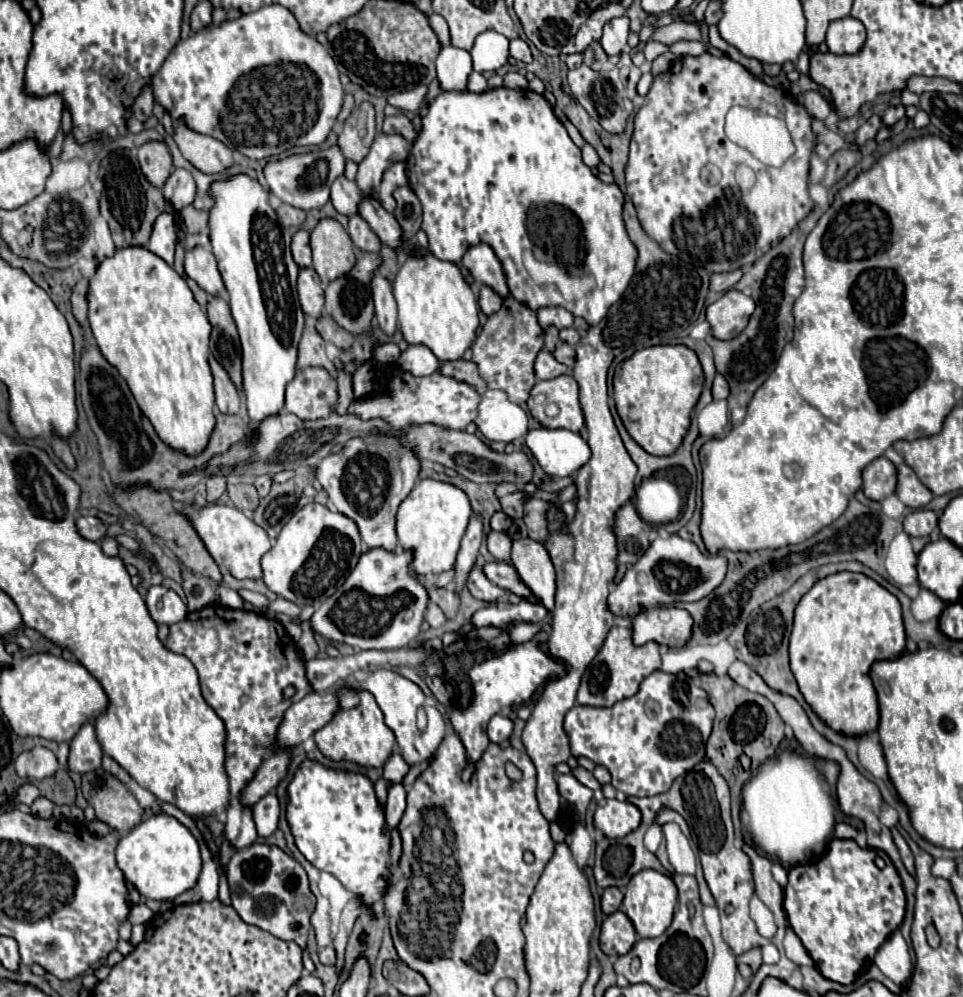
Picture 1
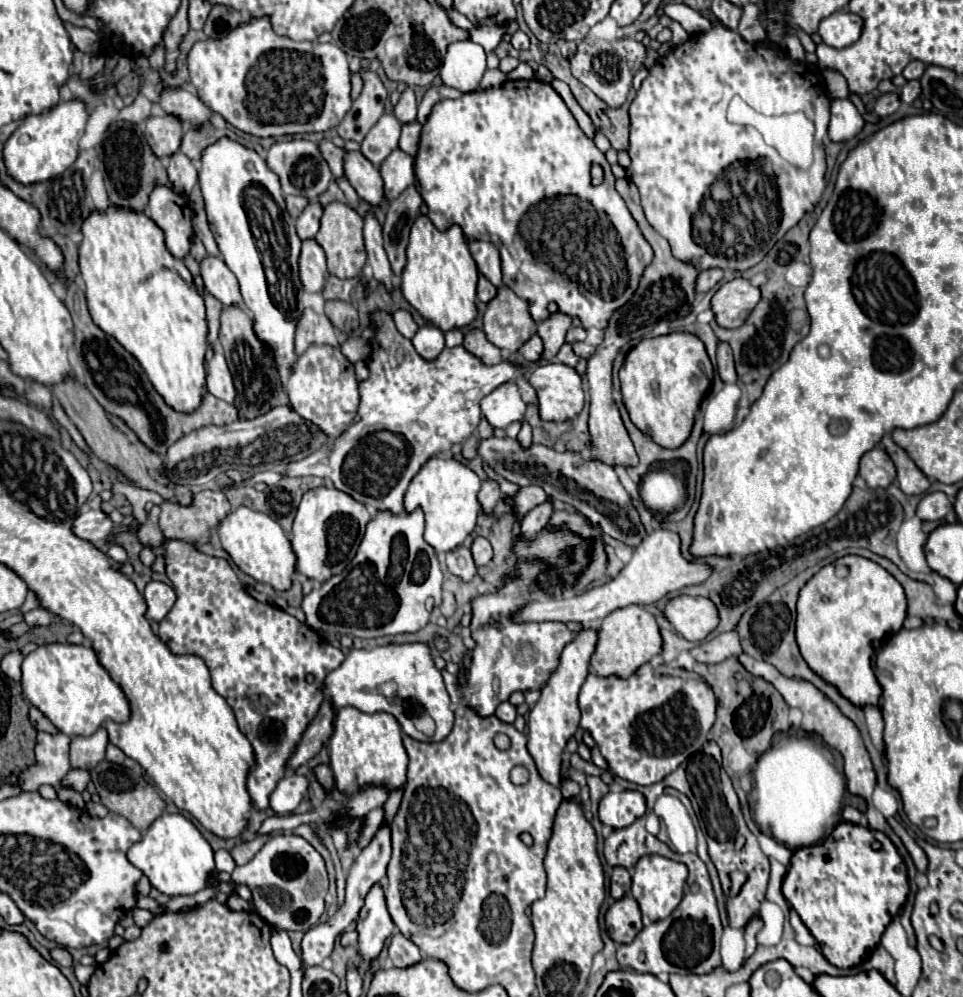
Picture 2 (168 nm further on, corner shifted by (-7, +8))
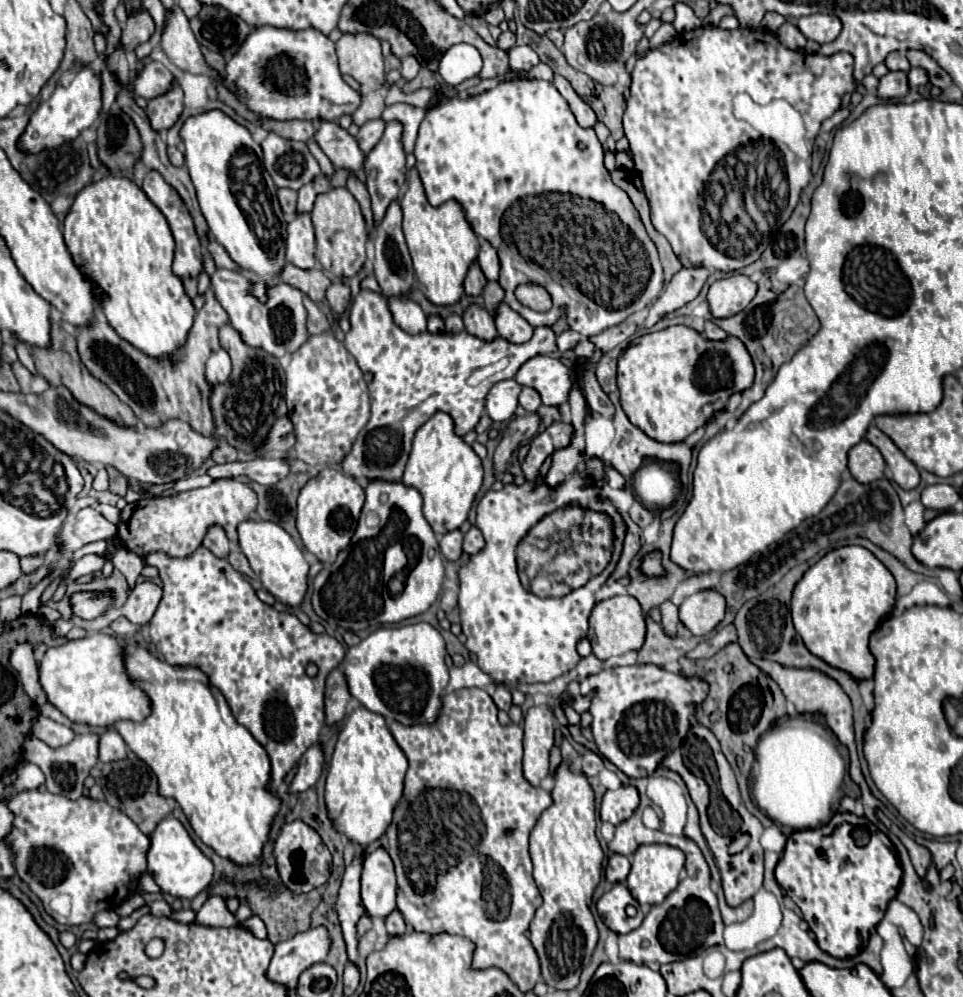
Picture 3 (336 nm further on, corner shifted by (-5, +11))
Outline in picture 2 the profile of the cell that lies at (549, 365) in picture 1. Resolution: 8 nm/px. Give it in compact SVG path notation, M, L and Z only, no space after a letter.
M532 335L532 339L528 339L524 347L520 347L520 357L528 363L536 363L540 355L542 355L542 339L538 335Z

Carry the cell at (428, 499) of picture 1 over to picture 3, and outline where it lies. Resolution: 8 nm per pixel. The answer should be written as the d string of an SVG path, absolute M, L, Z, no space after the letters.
M438 412L416 432L402 482L422 494L426 522L438 536L444 536L468 520L468 512L482 486L482 462L474 450L454 434L452 418Z

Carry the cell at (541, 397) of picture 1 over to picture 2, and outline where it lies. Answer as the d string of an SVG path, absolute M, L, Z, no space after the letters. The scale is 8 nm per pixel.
M546 363L528 375L528 383L536 389L540 401L540 417L544 421L574 419L584 407L582 377L564 363Z

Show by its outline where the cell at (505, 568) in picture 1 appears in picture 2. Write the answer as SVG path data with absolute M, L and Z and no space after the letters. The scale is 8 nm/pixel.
M474 537L474 543L472 543L472 557L474 557L474 563L476 563L478 567L486 565L486 563L492 559L490 541L484 539L484 537Z

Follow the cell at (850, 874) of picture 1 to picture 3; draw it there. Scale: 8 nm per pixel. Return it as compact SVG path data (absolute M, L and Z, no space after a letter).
M838 812L832 820L816 830L802 830L794 832L788 838L784 854L776 866L776 880L800 908L802 918L808 922L810 930L816 936L818 946L834 956L834 958L852 958L856 956L866 944L870 930L884 918L886 906L890 900L896 898L900 882L902 882L902 866L898 860L898 852L890 838L882 832L874 832L866 846L858 846L852 832L860 824L860 818L850 812Z

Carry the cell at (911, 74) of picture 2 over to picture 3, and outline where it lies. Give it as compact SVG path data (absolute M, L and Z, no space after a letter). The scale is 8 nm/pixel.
M892 52L892 54L886 58L884 64L886 64L890 70L902 70L902 72L908 72L908 70L910 70L908 58L906 58L904 54L900 54L900 52Z

